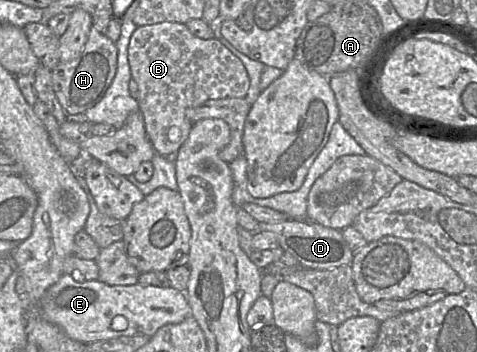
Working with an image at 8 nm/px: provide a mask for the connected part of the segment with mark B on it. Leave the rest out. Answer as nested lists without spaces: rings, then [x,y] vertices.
[[[162,22],[152,25],[139,26],[132,33],[128,46],[128,62],[132,79],[138,85],[139,110],[144,117],[144,126],[150,143],[157,154],[167,158],[172,158],[187,139],[192,123],[186,117],[186,110],[190,107],[196,107],[203,104],[207,100],[224,99],[224,98],[244,98],[250,87],[250,79],[247,70],[242,61],[231,53],[218,39],[204,40],[194,36],[183,23],[178,22]]]

